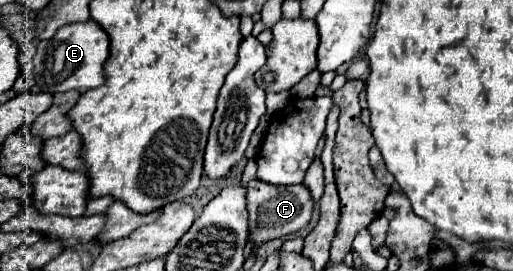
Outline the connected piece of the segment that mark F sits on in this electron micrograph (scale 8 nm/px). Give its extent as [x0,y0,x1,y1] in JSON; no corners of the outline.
[248,180,314,252]

